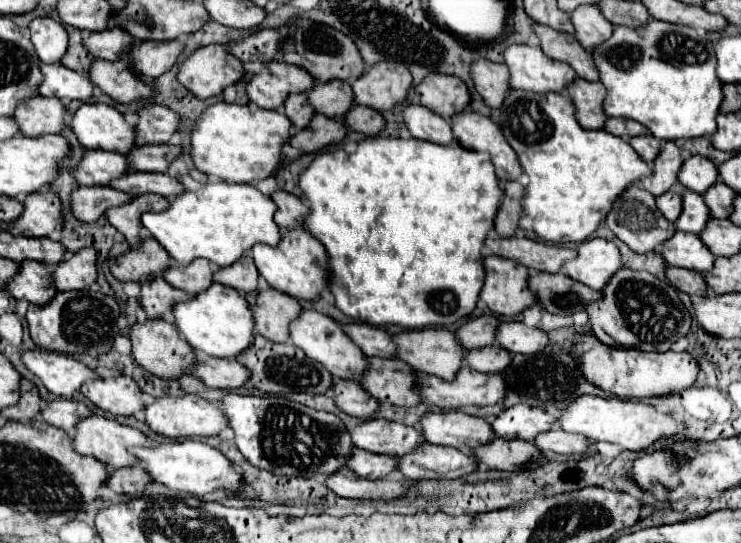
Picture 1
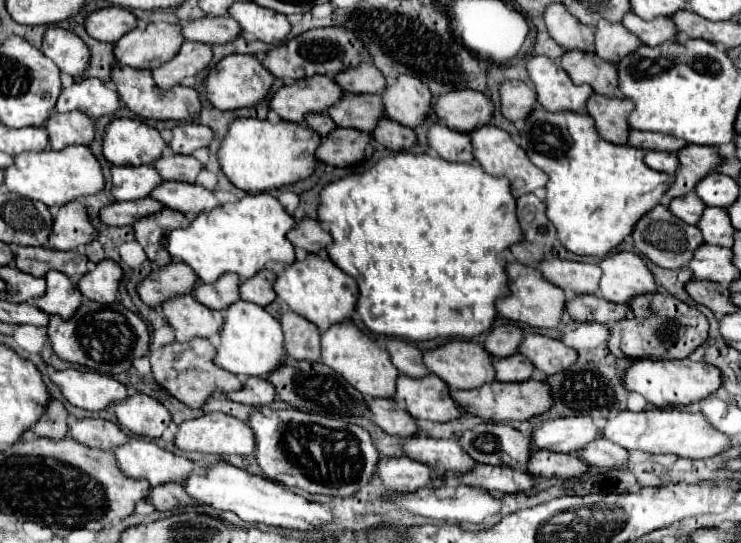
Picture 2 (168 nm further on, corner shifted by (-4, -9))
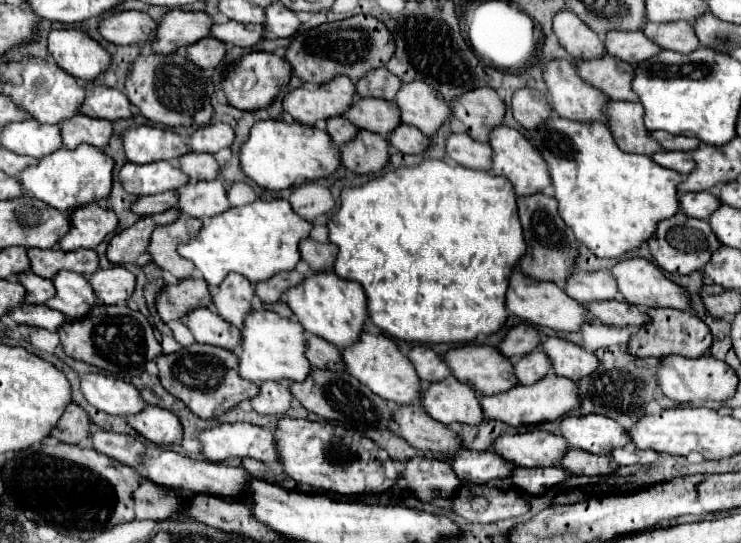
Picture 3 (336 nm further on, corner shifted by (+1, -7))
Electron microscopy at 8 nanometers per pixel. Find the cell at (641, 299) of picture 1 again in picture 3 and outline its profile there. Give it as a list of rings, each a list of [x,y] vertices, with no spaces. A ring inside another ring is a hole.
[[[649,308],[647,314],[649,314],[651,322],[647,322],[643,328],[639,328],[639,332],[633,334],[633,338],[629,342],[629,352],[633,356],[665,358],[669,354],[679,354],[685,358],[701,358],[713,344],[709,326],[691,312],[673,310],[673,308]]]

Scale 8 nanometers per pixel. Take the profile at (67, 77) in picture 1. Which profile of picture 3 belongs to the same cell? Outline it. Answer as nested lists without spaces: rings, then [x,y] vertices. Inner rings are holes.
[[[99,86],[87,94],[87,98],[81,106],[81,112],[87,116],[93,116],[93,118],[103,118],[103,120],[111,120],[111,122],[133,116],[129,98],[121,90],[105,88],[105,86]]]

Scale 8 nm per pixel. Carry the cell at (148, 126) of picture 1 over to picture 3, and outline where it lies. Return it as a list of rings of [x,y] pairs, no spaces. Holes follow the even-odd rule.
[[[209,124],[201,126],[193,132],[193,136],[187,140],[189,148],[193,152],[209,152],[215,154],[221,148],[229,148],[235,140],[235,132],[229,124]]]

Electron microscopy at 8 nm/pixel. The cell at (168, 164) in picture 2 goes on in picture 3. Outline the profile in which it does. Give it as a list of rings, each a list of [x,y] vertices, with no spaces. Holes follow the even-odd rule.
[[[189,152],[179,158],[179,168],[191,180],[215,180],[221,172],[221,164],[215,160],[213,154]]]

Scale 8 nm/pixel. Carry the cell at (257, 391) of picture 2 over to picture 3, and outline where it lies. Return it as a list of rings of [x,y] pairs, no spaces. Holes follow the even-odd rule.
[[[265,382],[261,384],[261,392],[257,398],[251,400],[251,406],[259,414],[285,414],[291,406],[293,394],[287,384],[283,382]]]

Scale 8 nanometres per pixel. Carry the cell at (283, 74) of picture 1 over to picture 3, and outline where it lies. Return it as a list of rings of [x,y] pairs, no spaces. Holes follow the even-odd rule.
[[[337,76],[331,82],[319,86],[319,90],[297,88],[283,100],[283,108],[297,122],[315,126],[321,120],[329,120],[349,110],[355,98],[355,82],[347,76]]]

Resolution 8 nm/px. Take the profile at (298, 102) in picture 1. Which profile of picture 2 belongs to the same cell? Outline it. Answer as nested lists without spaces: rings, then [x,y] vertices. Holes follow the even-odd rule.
[[[310,112],[310,114],[306,114],[304,122],[306,122],[314,132],[318,132],[320,136],[326,136],[330,130],[336,128],[336,124],[332,122],[332,118],[330,118],[326,112]]]

